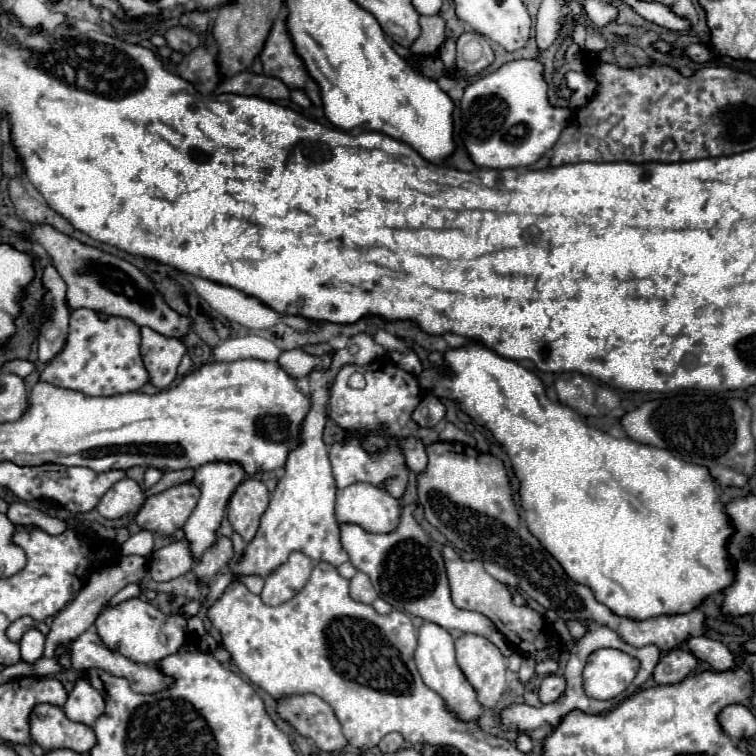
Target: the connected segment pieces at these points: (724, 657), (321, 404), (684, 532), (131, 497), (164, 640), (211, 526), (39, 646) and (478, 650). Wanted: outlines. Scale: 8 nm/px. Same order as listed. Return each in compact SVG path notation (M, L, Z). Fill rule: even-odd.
M693 637L687 641L687 647L697 659L709 663L715 671L723 673L723 671L733 671L739 667L735 663L735 655L731 653L731 649L721 641L715 641L709 637Z
M355 335L349 339L347 347L341 351L335 351L333 365L325 373L313 371L309 375L311 385L311 399L313 407L307 413L303 427L301 427L301 445L289 453L287 465L285 465L285 477L279 479L275 493L271 495L269 507L261 517L259 529L251 543L247 543L241 559L237 563L231 563L231 571L235 577L247 577L247 575L259 575L267 577L271 571L279 569L289 553L301 551L313 561L325 561L333 567L349 561L349 555L339 543L339 529L335 523L335 479L331 475L329 465L329 451L321 441L323 427L325 427L325 407L329 399L329 385L335 377L335 373L347 365L347 363L373 363L375 359L381 359L385 355L385 349L375 343L369 335ZM317 379L317 381L315 381Z
M473 343L469 347L459 347L451 349L445 353L445 363L453 371L449 375L439 375L435 371L427 371L421 375L421 383L429 387L427 391L445 397L445 399L455 399L461 403L461 407L483 427L491 429L495 439L505 447L507 455L511 457L515 475L521 481L521 507L525 511L525 521L529 531L539 539L539 543L561 563L565 573L581 585L587 585L595 599L599 603L607 605L615 615L627 615L629 619L651 619L651 615L683 615L683 611L691 611L691 607L699 607L707 597L713 593L723 593L733 581L735 581L735 567L731 567L731 559L727 559L727 535L731 535L731 517L727 511L723 511L725 503L721 503L719 493L717 493L717 481L711 479L711 473L707 467L699 467L695 463L687 463L683 459L673 457L669 451L663 451L659 447L635 443L631 439L615 439L603 431L591 429L583 423L579 413L573 409L553 403L545 395L545 387L539 381L539 377L525 367L517 365L511 359L499 357L495 351L489 351L487 347Z
M121 479L117 481L99 501L97 511L107 517L107 519L117 519L123 517L135 509L139 509L145 501L145 495L137 481L133 479Z
M139 597L127 599L127 603L119 603L119 607L103 607L99 619L95 619L95 627L97 635L107 647L111 647L111 651L119 651L123 657L145 665L153 665L163 657L179 651L187 637L187 621L181 615L165 615L149 601Z
M205 463L201 467L195 469L195 477L193 481L199 485L201 489L201 499L195 507L195 511L191 513L191 517L187 519L187 523L183 525L185 529L185 537L187 541L191 543L191 551L193 551L193 557L199 559L203 555L203 551L207 547L211 547L211 543L215 543L215 531L223 519L223 511L227 507L227 501L229 501L229 495L235 491L235 487L245 479L245 471L243 471L243 465L241 463Z
M31 629L23 635L23 639L19 641L21 645L21 659L29 665L33 665L35 661L39 661L43 657L43 645L45 645L45 637L41 635L39 629Z
M465 633L459 639L455 639L455 651L457 651L457 663L459 663L461 671L465 673L465 677L469 679L469 683L475 687L479 703L485 709L495 709L497 701L501 699L501 695L507 689L507 663L505 663L505 655L487 637L471 635L471 633Z

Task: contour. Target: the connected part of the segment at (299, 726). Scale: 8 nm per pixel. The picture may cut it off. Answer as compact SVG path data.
M297 695L279 701L279 715L301 735L315 739L319 751L341 751L347 745L333 709L317 695Z

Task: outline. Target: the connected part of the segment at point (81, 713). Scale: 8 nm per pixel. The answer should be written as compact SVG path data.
M77 679L73 691L67 695L63 711L71 721L93 725L95 719L105 711L105 699L97 689L89 685L89 681Z

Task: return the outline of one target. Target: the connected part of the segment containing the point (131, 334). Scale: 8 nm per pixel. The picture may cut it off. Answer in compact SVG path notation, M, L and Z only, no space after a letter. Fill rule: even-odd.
M75 309L71 311L67 345L63 353L55 355L45 365L41 371L41 381L63 389L75 389L85 395L117 395L139 391L149 381L141 361L140 335L140 327L129 319L101 319L91 309Z

